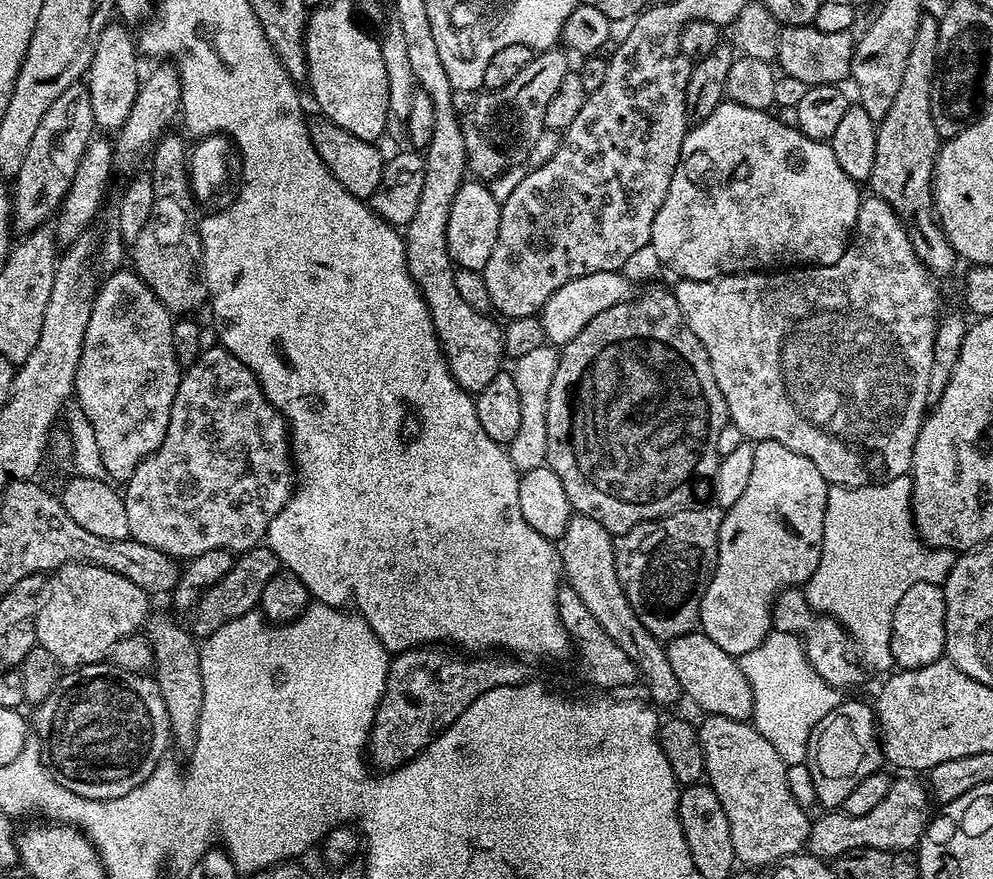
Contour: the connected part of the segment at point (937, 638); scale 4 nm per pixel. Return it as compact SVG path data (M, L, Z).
M916 582L906 590L891 619L890 650L892 661L899 669L918 669L944 656L945 614L945 594L941 585Z

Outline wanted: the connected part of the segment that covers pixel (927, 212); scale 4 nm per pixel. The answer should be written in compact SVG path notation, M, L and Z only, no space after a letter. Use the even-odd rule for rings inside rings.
M925 14L918 22L918 34L914 34L914 46L910 49L898 95L886 112L886 118L878 122L874 170L870 170L870 178L866 181L867 187L872 187L869 188L871 195L892 207L908 231L914 254L918 254L925 268L936 278L950 275L958 265L956 252L936 219L934 203L936 157L940 155L942 143L932 117L932 87L938 62L939 29L939 19L935 15L932 17L932 14Z

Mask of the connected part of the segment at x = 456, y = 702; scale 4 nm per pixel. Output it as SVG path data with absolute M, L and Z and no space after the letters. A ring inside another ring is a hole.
M447 647L408 648L389 659L386 686L376 707L376 717L366 745L373 769L387 769L388 759L392 764L401 764L408 757L417 755L416 746L426 746L431 737L439 736L455 722L462 710L466 710L466 706L470 706L470 702L474 702L474 698L486 694L486 690L522 684L529 679L526 669L508 665L507 655L457 654L444 648ZM406 744L416 745L406 747Z

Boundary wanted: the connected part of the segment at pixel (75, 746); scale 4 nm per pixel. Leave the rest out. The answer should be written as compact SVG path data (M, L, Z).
M111 662L84 664L81 668L65 671L60 677L58 686L54 686L50 698L46 698L46 702L35 705L33 712L36 713L30 716L30 724L42 745L44 765L48 768L48 772L62 786L66 786L66 790L70 790L75 796L81 796L87 800L113 800L114 798L122 798L122 794L130 794L130 790L134 790L134 786L142 786L142 782L146 782L146 778L150 778L150 774L154 774L154 770L165 759L164 751L167 750L168 746L170 748L166 703L163 702L162 690L159 689L155 679L142 672L127 672L117 668Z

